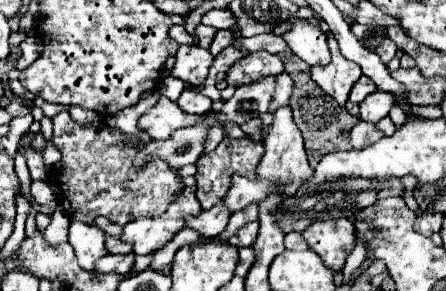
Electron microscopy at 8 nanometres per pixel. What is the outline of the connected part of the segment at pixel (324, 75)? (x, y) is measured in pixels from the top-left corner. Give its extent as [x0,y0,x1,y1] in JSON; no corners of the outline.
[312,34,362,106]

